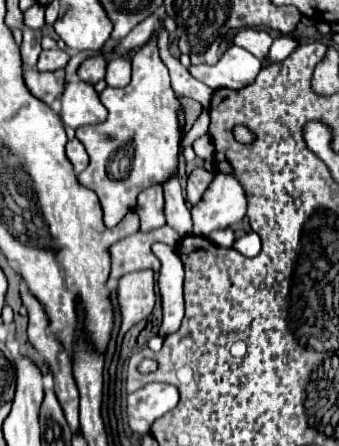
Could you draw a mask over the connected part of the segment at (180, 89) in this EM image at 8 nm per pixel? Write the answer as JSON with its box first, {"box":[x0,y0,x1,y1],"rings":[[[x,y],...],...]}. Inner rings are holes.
{"box":[158,30,214,109],"rings":[[[160,30],[160,38],[158,38],[158,48],[160,48],[160,58],[164,60],[164,64],[170,70],[170,78],[172,78],[172,90],[176,94],[176,98],[191,97],[199,101],[203,108],[208,109],[214,90],[208,88],[206,84],[192,78],[188,74],[188,70],[178,62],[178,58],[174,58],[169,51],[169,33],[167,30]]]}

